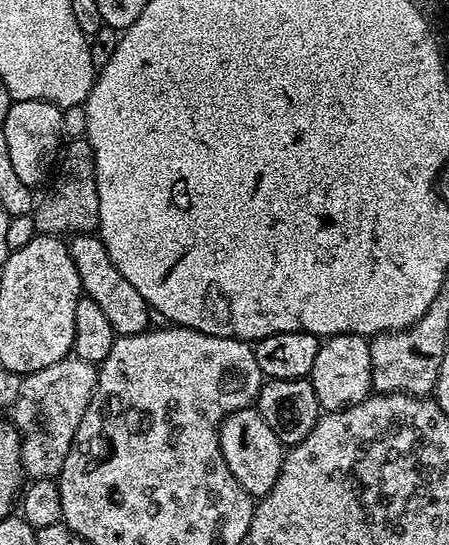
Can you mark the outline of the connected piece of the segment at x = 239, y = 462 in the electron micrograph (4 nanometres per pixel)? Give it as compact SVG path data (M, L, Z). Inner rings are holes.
M258 407L242 408L224 418L219 426L221 454L225 454L225 466L233 470L233 478L241 482L241 486L252 498L262 498L273 490L277 478L281 474L281 466L285 455L285 446L273 434L269 422L261 418Z

